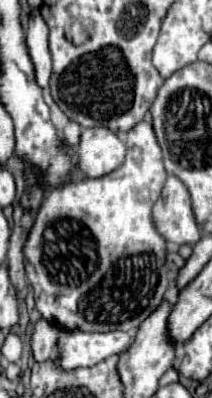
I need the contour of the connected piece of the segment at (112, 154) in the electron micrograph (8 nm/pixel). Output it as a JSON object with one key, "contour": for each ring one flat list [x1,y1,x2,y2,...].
{"contour":[[85,128,79,142,79,168,87,178,101,178,125,160,125,144,107,128]]}

